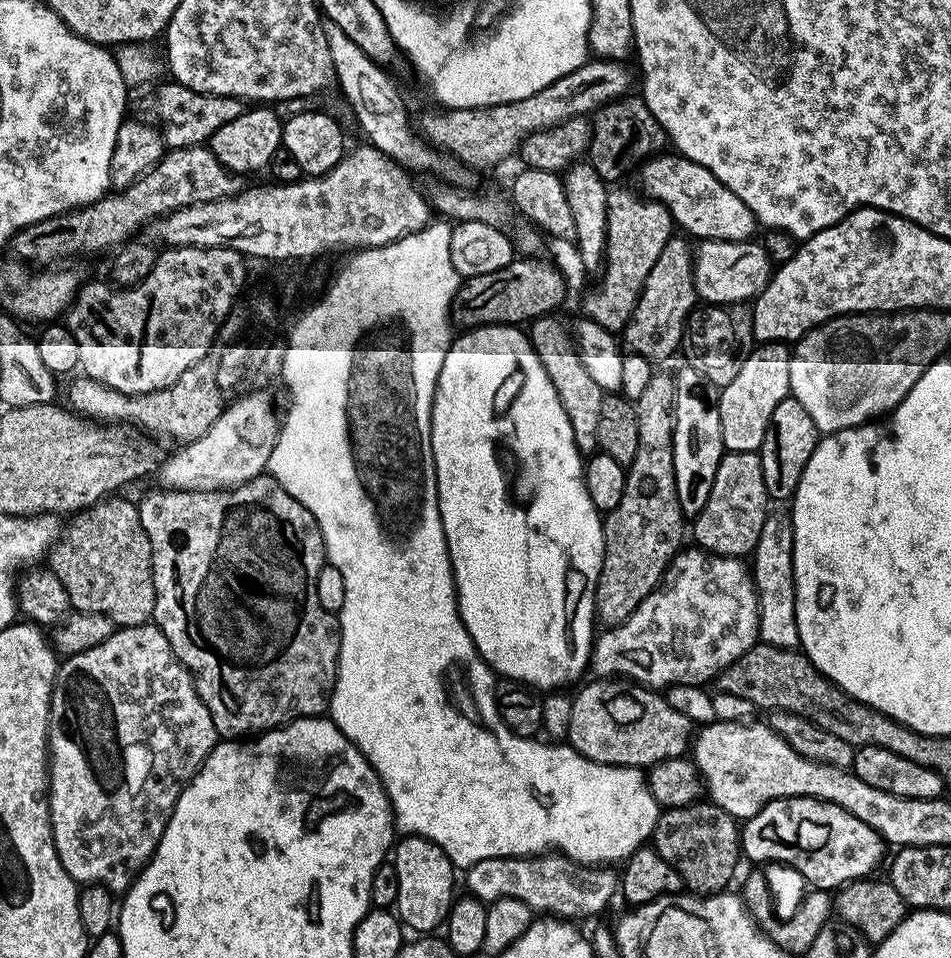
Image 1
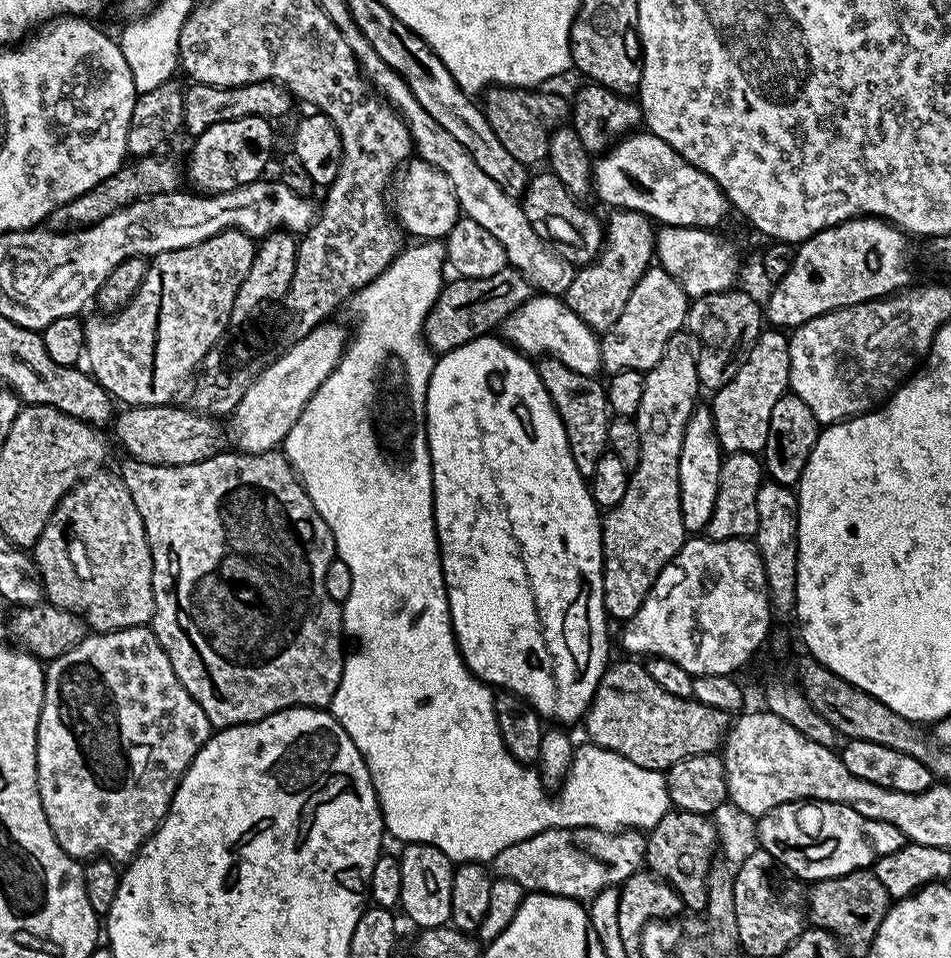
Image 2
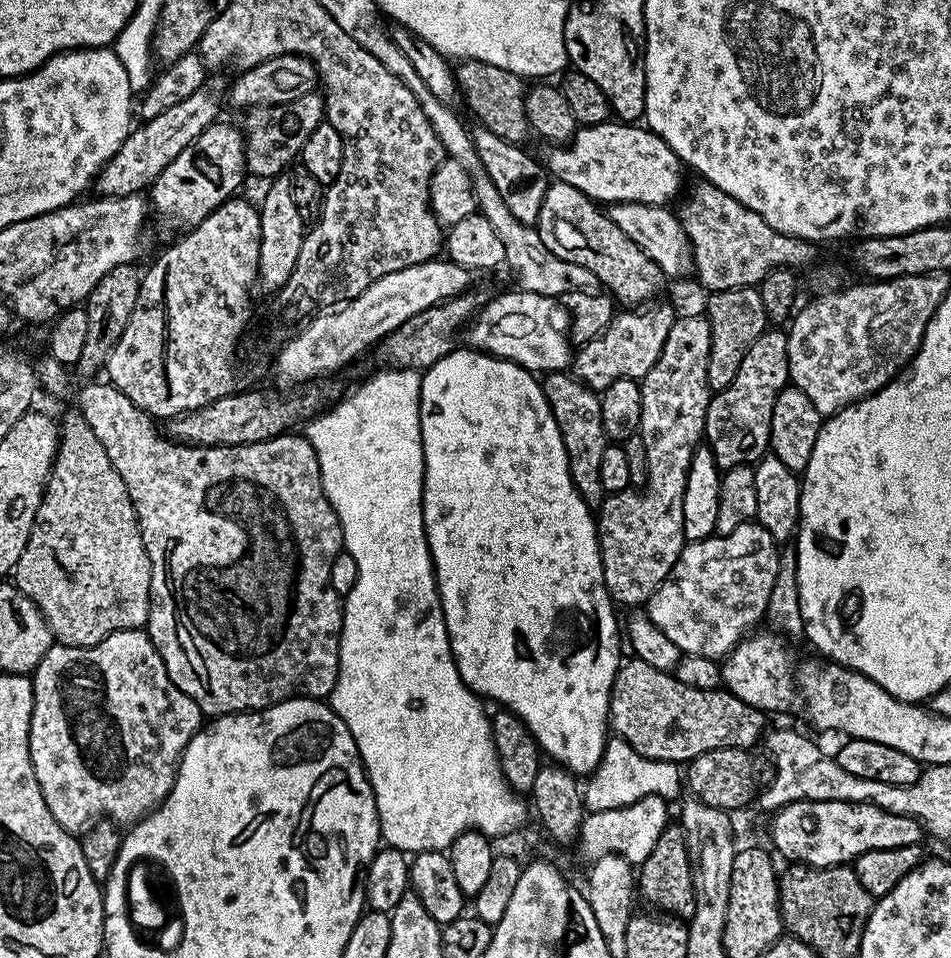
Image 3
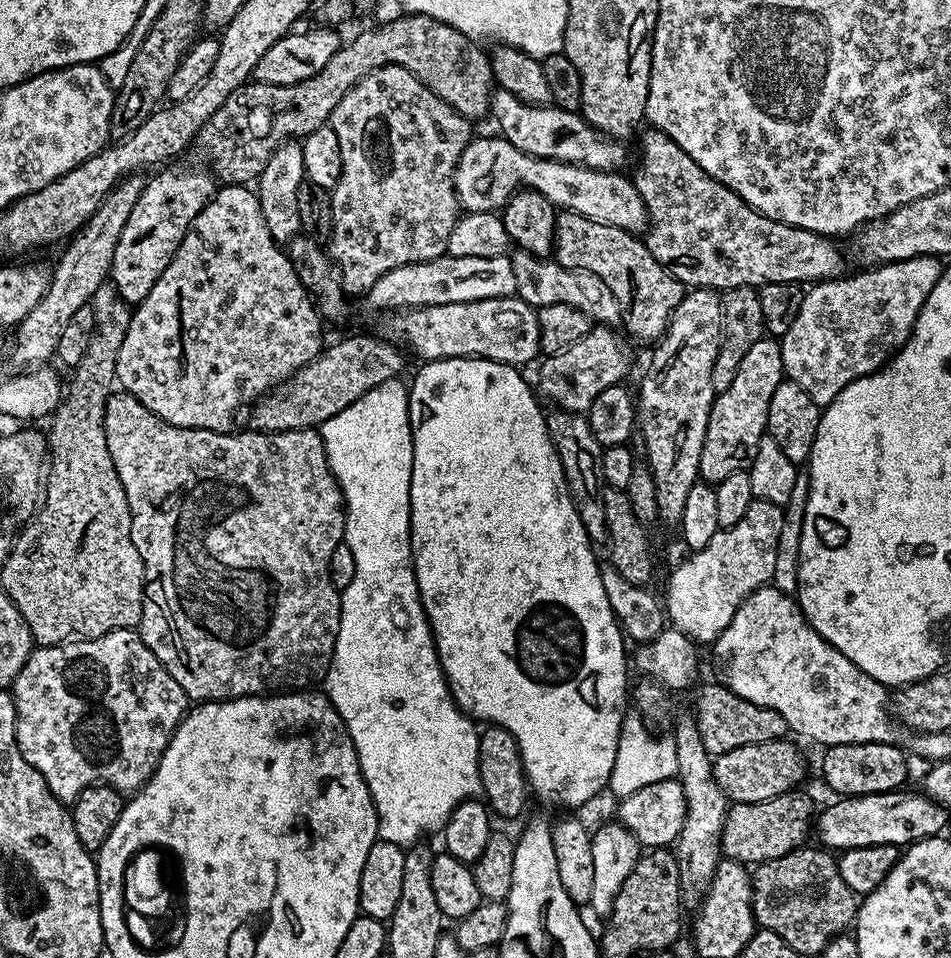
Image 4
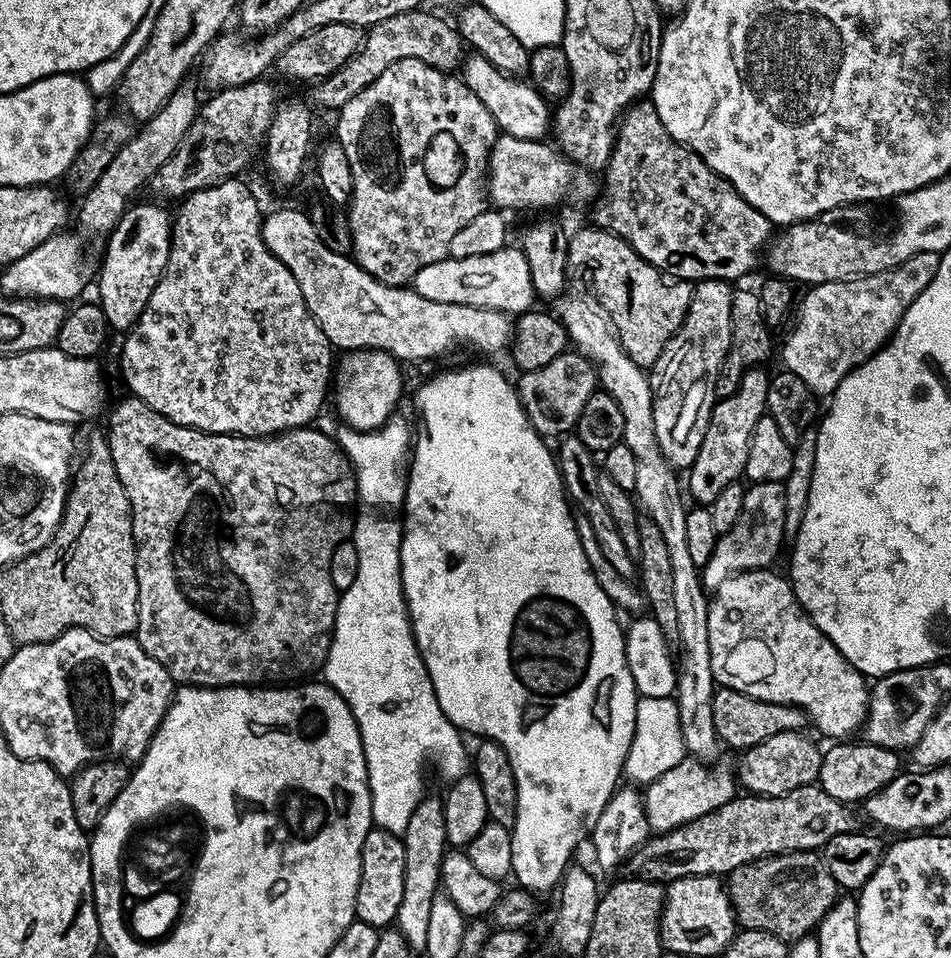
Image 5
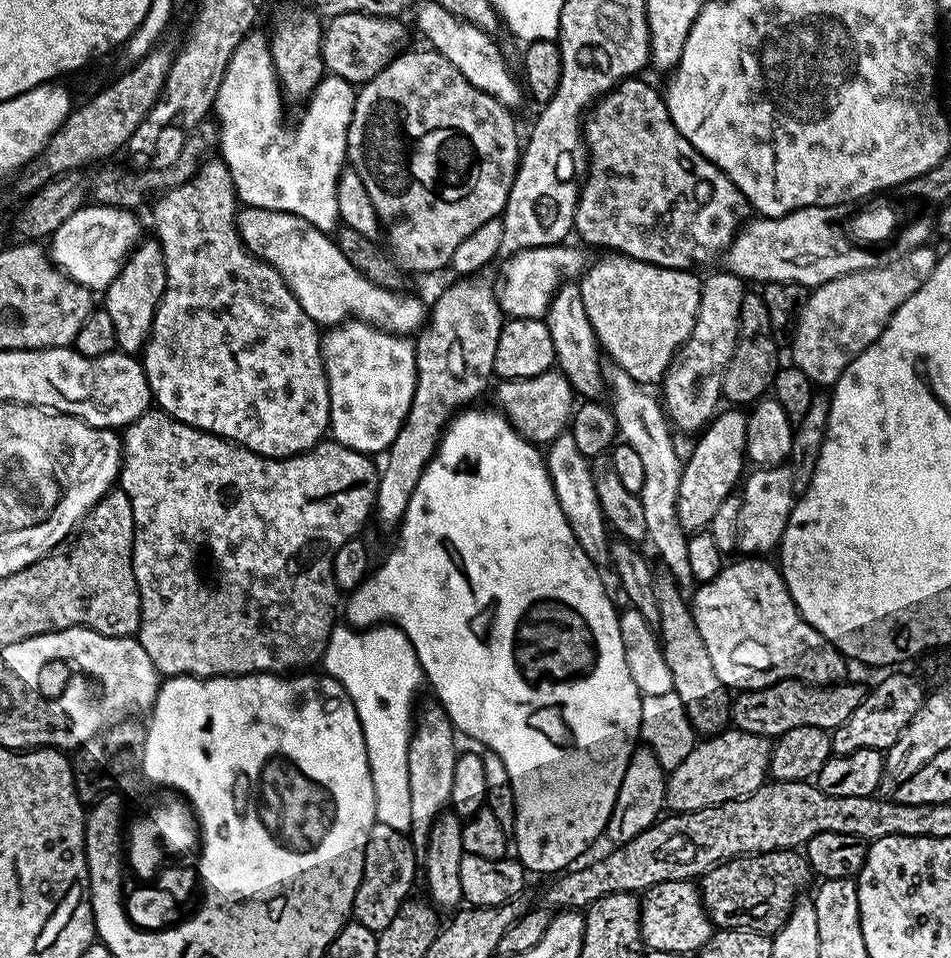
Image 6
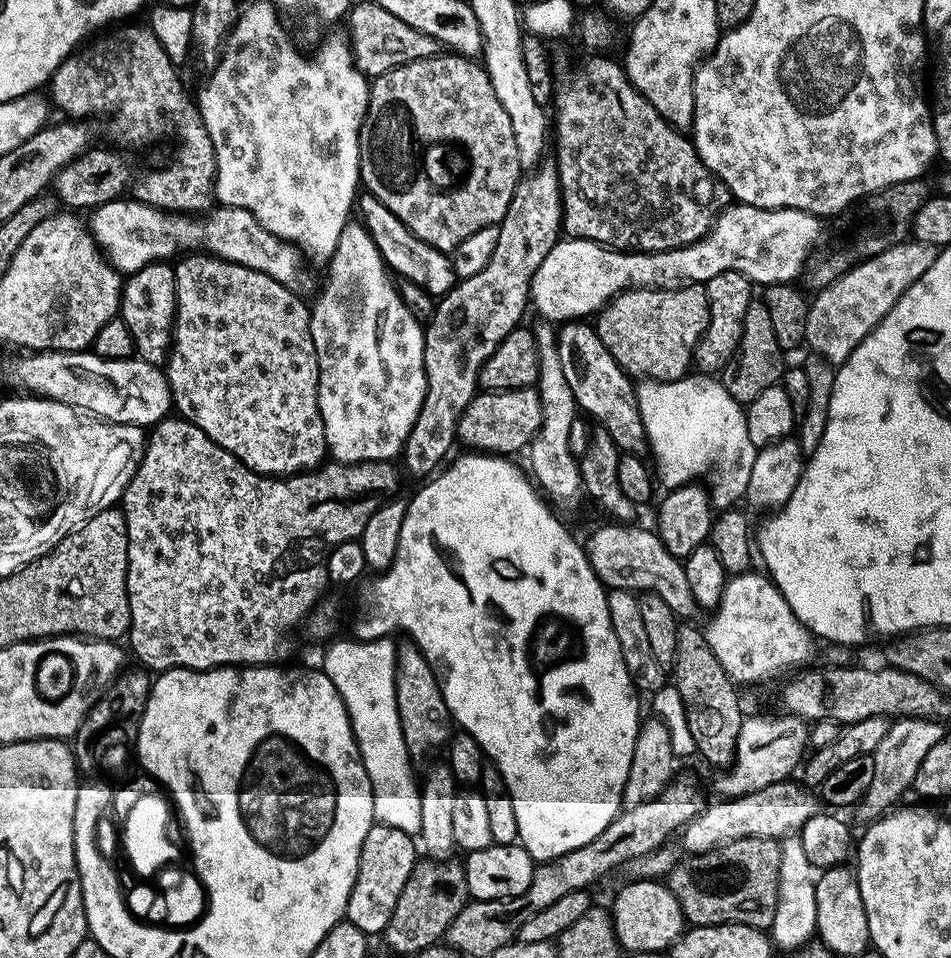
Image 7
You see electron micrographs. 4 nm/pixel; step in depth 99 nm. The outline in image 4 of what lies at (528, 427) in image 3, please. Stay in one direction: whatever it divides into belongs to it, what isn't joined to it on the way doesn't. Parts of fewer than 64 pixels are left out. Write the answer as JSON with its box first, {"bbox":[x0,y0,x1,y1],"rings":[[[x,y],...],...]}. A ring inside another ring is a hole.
{"bbox":[408,356,630,808],"rings":[[[459,356],[459,357],[458,357],[458,358],[446,358],[446,359],[445,359],[445,360],[429,360],[429,361],[427,361],[427,362],[424,362],[424,363],[421,363],[421,364],[420,364],[420,365],[419,365],[419,366],[420,366],[420,367],[421,367],[421,368],[420,368],[420,369],[418,369],[418,370],[417,370],[417,372],[416,372],[416,377],[414,377],[414,378],[413,378],[413,380],[412,380],[412,384],[411,384],[411,383],[410,383],[410,387],[409,387],[409,388],[408,388],[408,417],[409,417],[409,418],[410,418],[410,422],[411,422],[411,423],[412,423],[412,477],[411,477],[411,478],[410,478],[410,530],[411,530],[411,531],[412,531],[412,565],[413,565],[413,566],[414,566],[414,570],[415,570],[415,571],[416,571],[416,581],[417,581],[417,582],[418,582],[418,590],[419,590],[419,591],[420,591],[420,597],[421,597],[421,598],[422,598],[422,606],[423,606],[423,607],[424,607],[424,613],[425,613],[425,614],[426,614],[426,615],[428,615],[428,624],[429,624],[429,625],[430,625],[430,627],[431,627],[431,628],[432,628],[432,637],[434,637],[434,639],[435,639],[435,640],[436,640],[436,653],[437,653],[437,654],[438,654],[438,658],[439,658],[439,659],[440,659],[440,669],[441,669],[441,670],[442,670],[442,671],[444,671],[444,678],[445,678],[445,680],[447,680],[447,681],[448,681],[448,691],[449,691],[449,692],[451,692],[451,694],[452,694],[452,700],[453,700],[453,702],[455,702],[455,704],[456,704],[456,705],[457,705],[457,706],[459,706],[459,707],[460,707],[460,709],[462,709],[462,710],[463,710],[463,711],[464,711],[464,714],[465,714],[465,716],[467,716],[467,717],[469,717],[469,718],[471,718],[471,719],[472,719],[472,720],[473,720],[473,721],[476,721],[476,722],[481,722],[481,721],[480,721],[480,720],[485,720],[485,721],[484,721],[484,722],[483,722],[483,723],[484,723],[484,724],[485,724],[485,725],[488,725],[488,726],[495,726],[495,727],[497,727],[497,728],[505,728],[505,729],[506,729],[506,730],[510,730],[510,734],[514,734],[514,738],[515,738],[515,739],[516,739],[516,741],[517,741],[517,742],[518,742],[518,750],[519,750],[519,751],[520,751],[520,753],[521,753],[521,754],[522,754],[522,762],[523,762],[523,763],[524,763],[524,769],[525,769],[525,770],[526,770],[526,774],[527,774],[527,775],[528,775],[528,786],[529,786],[529,789],[531,789],[531,791],[532,791],[532,792],[533,792],[533,793],[534,793],[534,796],[535,796],[535,799],[536,799],[536,796],[537,796],[537,798],[538,798],[538,799],[540,799],[540,800],[545,800],[545,802],[546,802],[546,803],[548,803],[548,804],[561,804],[561,806],[562,806],[562,807],[564,807],[564,808],[580,808],[580,807],[582,807],[582,806],[583,806],[583,804],[588,804],[588,803],[590,803],[590,802],[591,802],[591,800],[592,800],[592,799],[594,799],[594,798],[595,798],[595,796],[596,796],[596,795],[598,795],[598,794],[599,794],[599,792],[600,792],[600,791],[602,791],[602,790],[603,790],[603,788],[604,788],[604,791],[605,791],[605,789],[607,789],[607,788],[608,788],[608,787],[609,787],[609,784],[610,784],[610,781],[611,781],[611,779],[612,779],[612,771],[613,771],[613,770],[614,770],[614,758],[615,758],[615,757],[616,757],[616,755],[617,755],[617,754],[618,754],[618,742],[619,742],[619,741],[620,741],[620,728],[621,728],[621,727],[622,727],[622,725],[624,725],[624,717],[625,717],[625,715],[626,715],[626,709],[624,709],[624,699],[625,699],[625,700],[626,700],[626,701],[627,701],[627,700],[628,700],[628,699],[629,699],[629,696],[630,696],[630,683],[629,683],[629,684],[628,684],[628,668],[629,668],[629,672],[630,672],[630,664],[629,664],[629,661],[628,661],[628,664],[627,664],[627,662],[626,662],[626,661],[624,661],[624,644],[625,644],[625,645],[626,645],[626,640],[625,640],[625,637],[624,637],[624,636],[623,636],[623,635],[622,635],[622,629],[621,629],[621,627],[620,627],[620,625],[619,625],[619,624],[617,624],[617,622],[616,622],[616,616],[615,616],[615,614],[614,614],[614,613],[612,613],[612,611],[611,611],[611,610],[610,610],[610,602],[606,602],[606,590],[602,590],[602,574],[601,574],[601,573],[600,573],[600,564],[599,564],[599,563],[598,563],[598,559],[597,559],[597,560],[596,560],[596,556],[595,556],[595,554],[594,554],[594,553],[592,553],[592,551],[594,551],[594,548],[593,548],[593,543],[592,543],[592,540],[591,540],[591,539],[590,539],[590,537],[589,537],[589,536],[588,536],[588,535],[587,535],[587,534],[586,534],[586,526],[582,526],[582,518],[578,518],[578,510],[574,510],[574,502],[573,502],[573,501],[572,501],[572,499],[571,499],[571,498],[570,498],[570,494],[569,494],[569,493],[568,493],[568,487],[567,487],[567,486],[566,486],[566,478],[565,478],[565,477],[564,477],[564,475],[563,475],[563,474],[562,474],[562,462],[558,462],[558,454],[557,454],[557,453],[556,453],[556,451],[555,451],[555,450],[554,450],[554,442],[553,442],[553,441],[552,441],[552,439],[551,439],[551,438],[550,438],[550,434],[549,434],[549,433],[548,433],[548,421],[547,421],[547,419],[546,419],[546,412],[545,412],[545,409],[543,409],[543,410],[542,410],[542,409],[540,409],[540,404],[541,404],[541,401],[540,401],[540,400],[539,400],[539,399],[538,399],[538,396],[537,396],[537,393],[536,393],[536,392],[535,392],[535,391],[534,391],[534,388],[533,388],[533,385],[532,385],[532,388],[531,388],[531,386],[530,386],[530,385],[528,385],[528,384],[527,384],[527,382],[526,382],[526,381],[524,381],[524,376],[523,376],[523,374],[522,374],[522,373],[520,373],[520,372],[523,372],[523,371],[521,371],[521,369],[520,369],[520,368],[519,368],[519,367],[516,367],[516,366],[513,366],[513,365],[511,365],[511,364],[503,364],[503,363],[502,363],[502,362],[494,362],[494,361],[493,361],[493,360],[479,360],[479,359],[478,359],[478,357],[477,357],[477,356]]]}

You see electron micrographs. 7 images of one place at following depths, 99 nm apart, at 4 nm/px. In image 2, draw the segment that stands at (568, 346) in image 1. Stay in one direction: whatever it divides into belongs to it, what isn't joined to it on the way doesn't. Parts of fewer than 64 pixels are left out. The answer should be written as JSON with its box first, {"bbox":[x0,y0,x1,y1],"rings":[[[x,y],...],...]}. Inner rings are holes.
{"bbox":[536,356,609,478],"rings":[[[545,356],[536,364],[536,373],[540,375],[542,386],[546,386],[546,394],[550,394],[550,402],[556,407],[558,418],[566,430],[570,454],[574,458],[574,466],[578,466],[578,474],[590,478],[594,474],[594,466],[598,466],[598,458],[609,451],[607,387],[599,384],[596,376],[578,374],[578,370],[570,370],[570,366],[552,356]]]}

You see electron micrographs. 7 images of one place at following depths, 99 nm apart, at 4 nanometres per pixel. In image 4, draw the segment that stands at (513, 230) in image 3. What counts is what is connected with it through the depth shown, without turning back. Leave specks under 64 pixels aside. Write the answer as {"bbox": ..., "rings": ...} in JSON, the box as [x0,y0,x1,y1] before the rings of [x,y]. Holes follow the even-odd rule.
{"bbox":[510,250,620,325],"rings":[[[519,250],[513,251],[510,259],[514,268],[516,295],[526,301],[531,308],[539,310],[551,304],[565,304],[574,306],[574,310],[586,314],[589,321],[597,325],[620,324],[618,302],[614,299],[614,294],[610,294],[610,286],[606,286],[606,282],[602,282],[598,274],[581,268],[567,268],[556,263],[555,259],[535,256]]]}

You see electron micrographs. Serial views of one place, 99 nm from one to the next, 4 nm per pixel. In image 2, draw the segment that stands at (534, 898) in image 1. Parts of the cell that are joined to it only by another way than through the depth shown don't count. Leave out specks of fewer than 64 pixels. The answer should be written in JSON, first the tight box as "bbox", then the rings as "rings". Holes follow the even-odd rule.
{"bbox":[490,828,646,902],"rings":[[[547,828],[514,846],[506,846],[490,861],[490,868],[501,880],[518,882],[528,892],[549,892],[571,900],[591,902],[603,888],[623,885],[635,872],[641,871],[646,860],[646,836],[640,830],[603,832],[597,828]]]}

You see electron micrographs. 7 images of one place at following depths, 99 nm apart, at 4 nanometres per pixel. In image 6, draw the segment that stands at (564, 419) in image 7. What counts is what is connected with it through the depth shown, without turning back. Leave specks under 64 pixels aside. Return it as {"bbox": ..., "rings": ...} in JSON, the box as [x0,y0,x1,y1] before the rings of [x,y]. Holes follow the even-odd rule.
{"bbox":[546,430,612,569],"rings":[[[565,430],[547,445],[546,463],[548,477],[558,498],[558,506],[562,506],[562,514],[566,514],[566,522],[570,522],[570,530],[574,530],[574,538],[578,546],[582,546],[582,554],[586,554],[586,558],[590,558],[590,562],[597,568],[607,569],[612,559],[610,529],[606,517],[602,514],[598,494],[594,490],[589,457],[580,453],[571,431]]]}

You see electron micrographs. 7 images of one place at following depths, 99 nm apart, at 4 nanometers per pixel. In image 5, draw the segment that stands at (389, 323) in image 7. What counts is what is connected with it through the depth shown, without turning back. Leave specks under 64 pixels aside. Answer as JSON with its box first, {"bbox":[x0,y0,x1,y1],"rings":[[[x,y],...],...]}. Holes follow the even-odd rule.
{"bbox":[334,348,404,432],"rings":[[[357,348],[343,353],[338,360],[338,379],[334,384],[334,400],[343,423],[358,432],[373,432],[393,419],[400,395],[404,392],[404,372],[396,357],[373,348]]]}

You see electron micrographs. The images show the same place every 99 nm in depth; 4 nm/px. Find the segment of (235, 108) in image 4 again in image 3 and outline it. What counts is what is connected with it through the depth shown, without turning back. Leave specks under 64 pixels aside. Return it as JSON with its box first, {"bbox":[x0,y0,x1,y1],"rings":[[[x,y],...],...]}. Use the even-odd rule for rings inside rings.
{"bbox":[242,60,530,178],"rings":[[[465,60],[455,69],[454,77],[459,91],[464,96],[464,104],[476,115],[476,124],[490,130],[500,140],[519,145],[530,129],[526,110],[524,109],[524,93],[526,84],[521,77],[510,70],[502,70],[502,66],[490,66],[490,62]],[[319,91],[301,92],[285,99],[283,104],[265,104],[259,108],[251,109],[242,123],[244,134],[244,158],[249,173],[256,176],[268,176],[275,178],[285,171],[299,157],[300,151],[306,146],[306,138],[314,134],[314,130],[320,124],[325,123],[324,98]]]}

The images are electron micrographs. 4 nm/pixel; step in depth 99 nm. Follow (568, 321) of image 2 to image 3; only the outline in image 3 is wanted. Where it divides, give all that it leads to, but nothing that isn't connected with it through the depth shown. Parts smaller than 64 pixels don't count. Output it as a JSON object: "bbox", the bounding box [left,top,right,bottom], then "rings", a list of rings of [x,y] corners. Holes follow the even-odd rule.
{"bbox":[466,291,574,374],"rings":[[[515,291],[493,295],[491,302],[472,317],[466,328],[467,343],[477,352],[509,360],[533,374],[565,371],[574,360],[567,333],[568,311],[553,297]]]}

